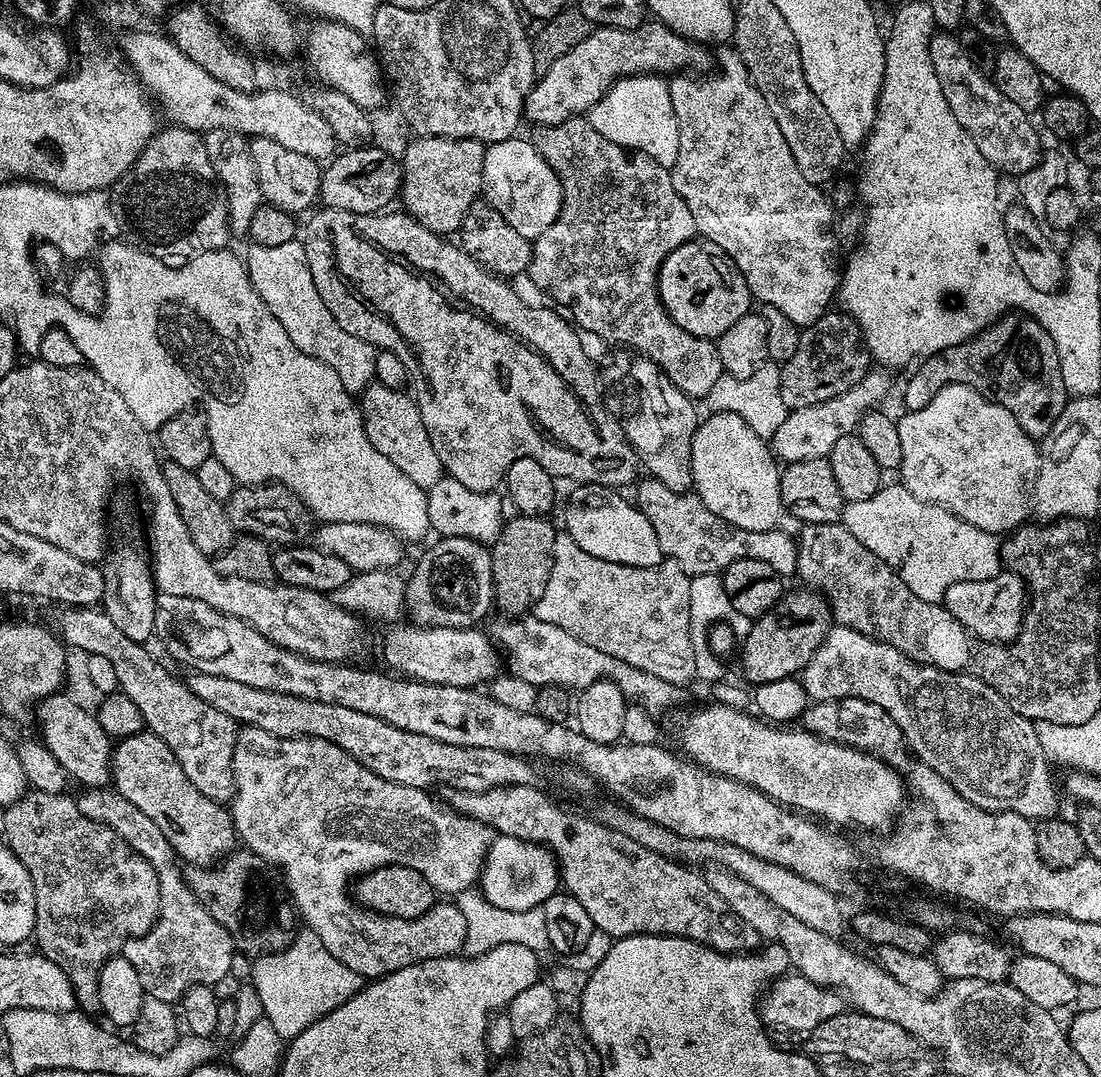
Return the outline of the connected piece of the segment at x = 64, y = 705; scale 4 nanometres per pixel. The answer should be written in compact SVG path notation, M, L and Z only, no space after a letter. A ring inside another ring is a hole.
M65 694L47 696L39 701L40 732L42 743L48 748L54 758L64 767L65 772L73 781L85 784L88 788L100 788L110 780L110 761L113 745L110 738L102 730L95 715L88 712L80 704L75 704Z

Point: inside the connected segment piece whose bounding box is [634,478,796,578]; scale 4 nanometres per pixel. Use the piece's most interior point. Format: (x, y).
(701, 542)

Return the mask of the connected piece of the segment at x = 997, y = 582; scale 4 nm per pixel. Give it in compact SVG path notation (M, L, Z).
M1001 570L996 576L985 580L954 582L954 586L946 590L942 603L977 641L1007 645L1020 633L1022 613L1026 608L1024 580L1011 570Z

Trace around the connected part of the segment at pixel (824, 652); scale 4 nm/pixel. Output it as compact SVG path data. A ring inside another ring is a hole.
M833 623L828 629L826 638L818 646L818 650L814 650L814 658L810 658L810 662L805 666L802 673L802 683L813 701L862 700L865 704L873 704L882 710L886 710L886 714L890 714L890 718L894 718L894 722L902 730L905 745L910 749L911 755L922 761L926 766L930 766L930 770L938 770L938 774L942 774L942 778L946 778L946 782L950 782L950 786L954 786L954 790L958 790L958 794L962 794L962 798L966 798L966 802L974 802L974 806L982 806L982 810L987 812L1013 812L1033 822L1051 820L1059 813L1056 812L1060 808L1060 800L1056 797L1058 786L1057 783L1055 786L1052 782L1052 774L1048 770L1050 761L1042 750L1042 742L1038 742L1035 723L1010 710L1010 706L995 693L994 689L986 686L985 682L980 681L978 677L969 674L967 671L947 672L941 668L933 668L931 664L918 664L906 654L899 652L894 646L884 644L875 636L867 636L858 630L848 628L845 624Z

